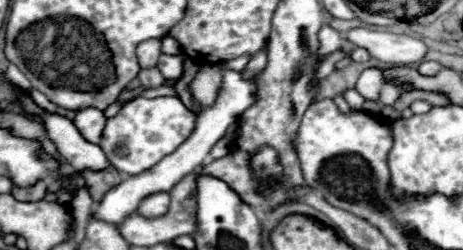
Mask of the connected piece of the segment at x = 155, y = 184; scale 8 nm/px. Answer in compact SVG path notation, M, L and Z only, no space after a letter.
M226 70L224 78L222 78L222 86L218 90L216 102L212 106L202 108L196 114L196 126L194 126L194 132L190 134L190 138L186 138L186 142L182 142L182 146L178 146L172 154L162 158L162 162L158 162L150 170L144 170L142 174L126 176L118 186L108 190L104 194L104 198L94 206L92 218L102 220L102 222L110 222L110 224L118 224L118 222L122 222L122 218L126 218L128 214L138 210L142 198L146 198L146 196L150 196L154 192L168 192L168 190L172 190L172 186L176 186L184 176L192 174L198 166L202 166L208 160L208 154L210 154L212 146L220 138L224 138L226 128L230 124L238 122L242 112L256 102L256 90L258 88L256 88L256 78L254 76L252 78L242 78L240 72Z

